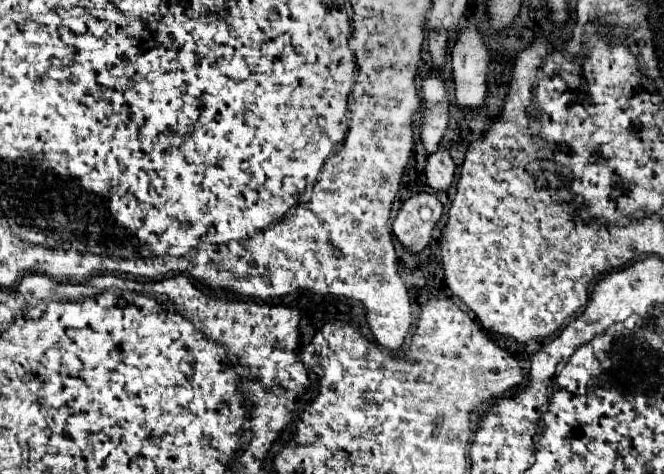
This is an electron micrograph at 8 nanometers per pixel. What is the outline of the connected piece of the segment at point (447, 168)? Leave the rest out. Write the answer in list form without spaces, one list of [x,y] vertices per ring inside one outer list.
[[[439,146],[433,154],[427,156],[425,176],[427,176],[427,184],[433,190],[447,190],[447,188],[451,188],[453,176],[455,176],[455,164],[453,164],[451,154],[447,152],[445,146]]]

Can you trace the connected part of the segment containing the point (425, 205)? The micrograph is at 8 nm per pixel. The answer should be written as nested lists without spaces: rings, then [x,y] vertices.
[[[419,192],[407,198],[395,220],[393,234],[411,252],[421,252],[433,240],[433,226],[443,214],[443,206],[435,194]]]

